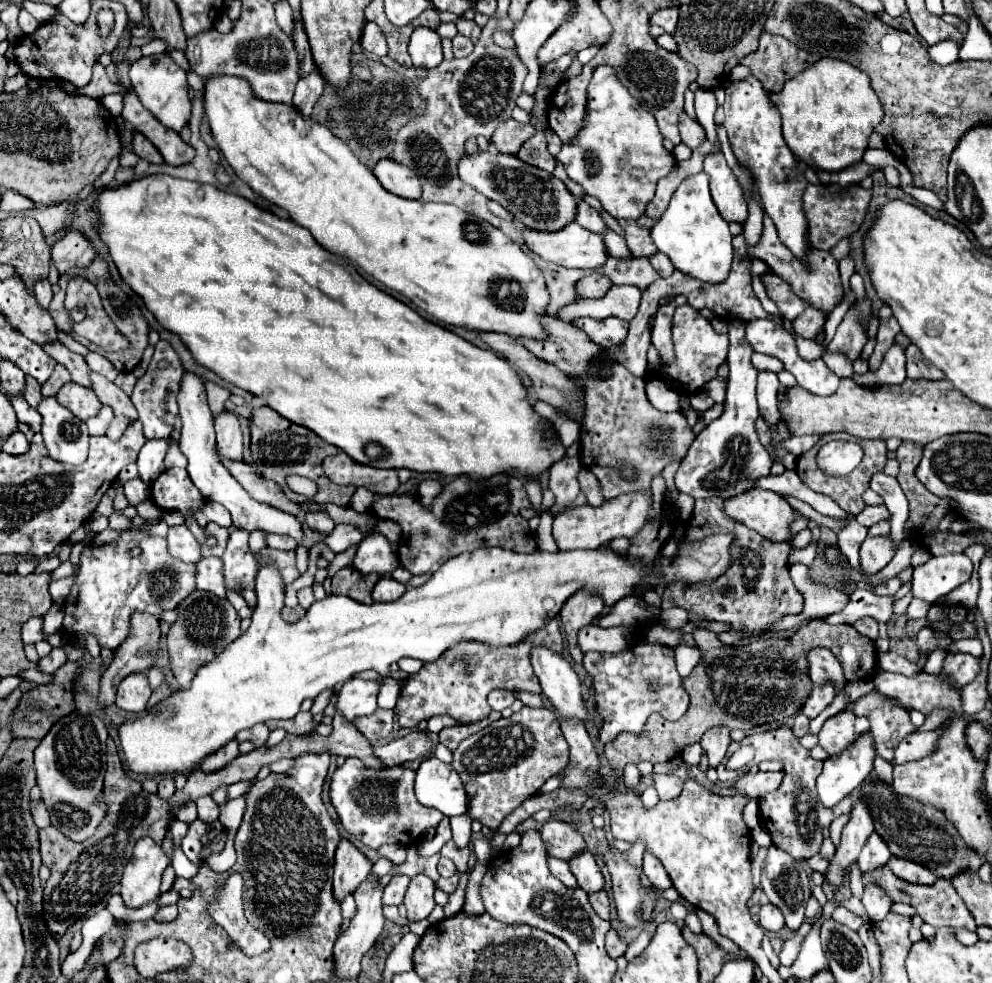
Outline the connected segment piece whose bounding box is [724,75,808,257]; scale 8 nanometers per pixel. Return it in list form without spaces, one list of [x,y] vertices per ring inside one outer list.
[[[746,77],[742,81],[730,81],[726,87],[724,101],[724,127],[730,137],[732,151],[740,163],[744,163],[756,177],[758,191],[762,197],[762,207],[772,217],[780,241],[798,257],[804,255],[804,233],[808,221],[802,211],[802,193],[806,189],[806,179],[796,171],[796,157],[782,139],[780,113],[770,107],[762,83],[756,77]]]

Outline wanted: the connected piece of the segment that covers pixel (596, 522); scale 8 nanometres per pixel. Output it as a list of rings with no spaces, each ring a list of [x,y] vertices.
[[[628,493],[624,497],[616,497],[616,501],[604,501],[600,507],[582,505],[568,507],[554,517],[554,539],[560,551],[568,549],[598,549],[604,543],[610,543],[616,537],[634,537],[648,521],[648,509],[652,507],[652,493]]]

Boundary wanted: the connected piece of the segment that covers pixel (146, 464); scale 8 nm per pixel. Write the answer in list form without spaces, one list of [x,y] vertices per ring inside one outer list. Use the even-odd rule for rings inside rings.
[[[164,437],[164,439],[144,443],[144,447],[140,449],[140,455],[138,455],[138,471],[140,471],[140,479],[144,483],[152,483],[166,469],[164,455],[172,441],[174,441],[172,437]]]

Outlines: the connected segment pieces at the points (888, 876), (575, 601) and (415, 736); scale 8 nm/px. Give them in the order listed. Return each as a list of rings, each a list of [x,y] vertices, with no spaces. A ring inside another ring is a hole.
[[[882,865],[880,869],[872,869],[868,873],[862,873],[862,883],[868,885],[868,881],[876,881],[876,885],[880,885],[880,889],[884,889],[884,893],[888,893],[888,897],[892,897],[892,903],[906,903],[912,905],[918,915],[924,919],[924,923],[930,923],[932,927],[944,927],[944,925],[952,925],[956,929],[968,929],[968,931],[976,931],[976,921],[970,915],[968,907],[964,905],[964,901],[960,899],[960,895],[956,893],[952,881],[944,881],[942,877],[936,879],[936,883],[932,885],[912,885],[900,877],[896,877],[888,865]]]
[[[574,593],[560,609],[560,621],[566,631],[568,649],[576,663],[582,663],[582,657],[584,657],[584,653],[576,643],[576,633],[580,627],[592,623],[592,619],[598,617],[602,609],[604,609],[604,603],[600,601],[600,597],[592,597],[592,593]]]
[[[412,731],[386,745],[374,745],[376,757],[380,757],[386,765],[400,765],[404,761],[426,759],[432,755],[432,749],[432,737],[426,731]]]

